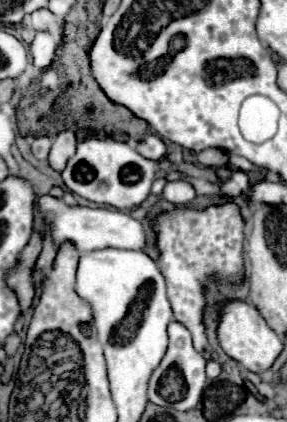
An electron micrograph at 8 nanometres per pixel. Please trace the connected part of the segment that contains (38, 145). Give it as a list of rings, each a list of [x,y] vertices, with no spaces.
[[[41,136],[41,138],[35,138],[33,144],[31,144],[31,152],[35,154],[37,160],[47,160],[49,156],[49,148],[51,148],[51,140]]]

